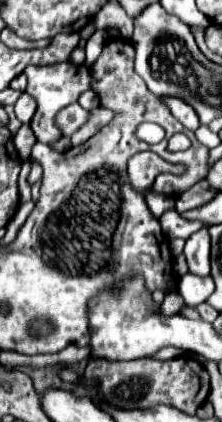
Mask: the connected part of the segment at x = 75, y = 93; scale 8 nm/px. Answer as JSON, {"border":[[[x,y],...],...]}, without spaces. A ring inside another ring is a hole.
{"border":[[[69,61],[65,63],[57,63],[57,65],[47,65],[47,67],[27,67],[25,75],[29,79],[27,85],[27,93],[37,101],[37,111],[31,119],[31,129],[35,133],[35,137],[41,143],[53,145],[55,141],[59,141],[63,137],[61,129],[55,123],[55,117],[61,109],[65,109],[71,103],[77,103],[79,95],[91,89],[91,75],[85,69],[85,65],[73,65]]]}

